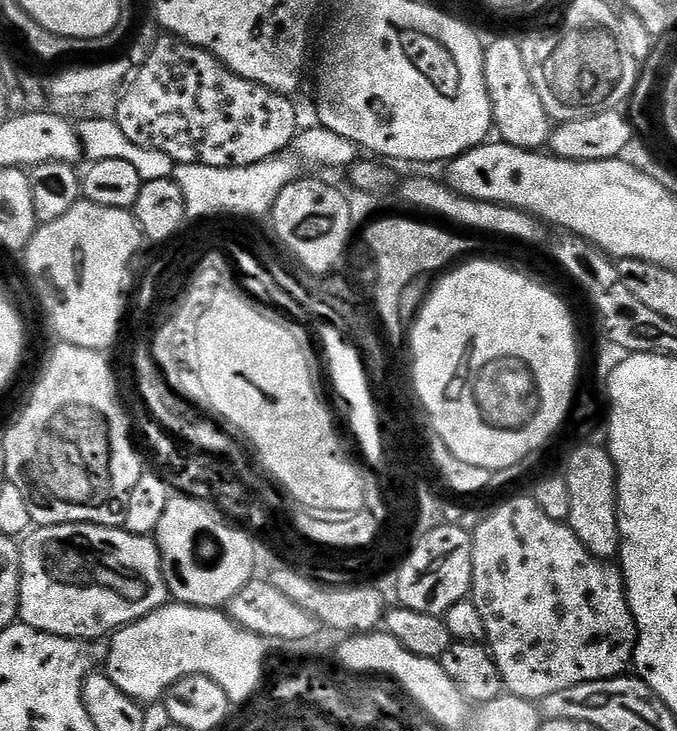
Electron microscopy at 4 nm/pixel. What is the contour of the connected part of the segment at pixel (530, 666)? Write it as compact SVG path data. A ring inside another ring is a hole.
M516 496L505 504L500 504L492 513L485 515L475 533L472 534L472 591L470 599L474 606L478 606L478 614L482 614L482 622L486 622L486 641L494 662L504 679L504 687L511 695L527 700L541 701L546 694L554 694L557 690L567 690L569 686L578 686L582 682L598 682L609 680L615 676L623 676L629 671L636 655L636 623L632 617L632 611L628 605L628 592L624 588L623 575L615 563L605 562L586 550L574 534L574 530L568 527L562 520L550 518L538 506L538 502L531 496Z

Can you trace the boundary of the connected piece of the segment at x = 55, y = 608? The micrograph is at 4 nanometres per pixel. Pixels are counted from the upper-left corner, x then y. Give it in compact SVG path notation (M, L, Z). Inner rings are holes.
M45 524L27 533L20 549L18 620L34 626L34 630L96 642L99 636L111 637L118 629L149 616L169 600L160 548L152 536L135 536L125 527L107 528L101 524Z

